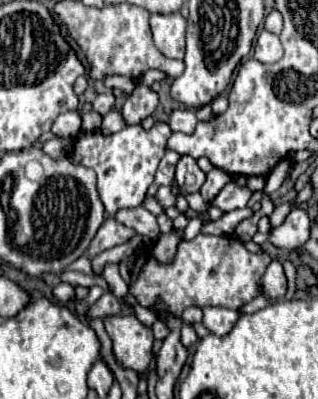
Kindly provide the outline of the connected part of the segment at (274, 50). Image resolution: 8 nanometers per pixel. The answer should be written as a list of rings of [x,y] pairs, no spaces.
[[[261,31],[255,43],[255,51],[253,57],[261,63],[275,63],[283,57],[283,47],[277,35],[269,33],[269,31]]]

